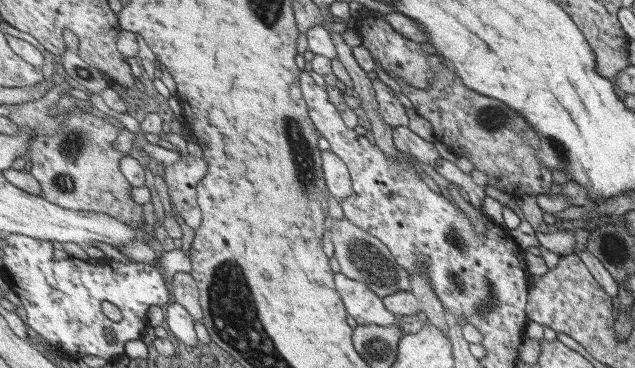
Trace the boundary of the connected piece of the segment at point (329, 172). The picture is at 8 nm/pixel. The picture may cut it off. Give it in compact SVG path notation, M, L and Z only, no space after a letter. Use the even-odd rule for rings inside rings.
M330 150L322 151L321 163L323 178L329 195L341 201L351 192L351 179L346 164Z

